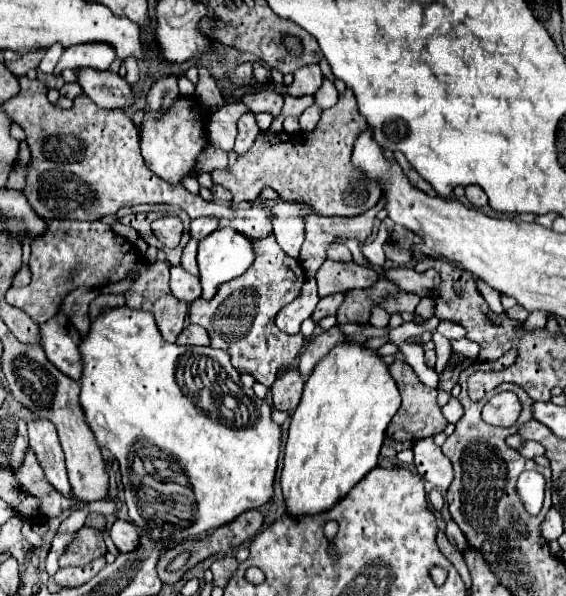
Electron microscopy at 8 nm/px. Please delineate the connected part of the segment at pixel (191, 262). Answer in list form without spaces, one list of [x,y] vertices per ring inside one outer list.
[[[190,239],[188,245],[184,247],[184,253],[182,253],[182,267],[188,269],[188,273],[192,273],[192,275],[198,275],[196,249],[198,249],[198,241],[196,239]]]

